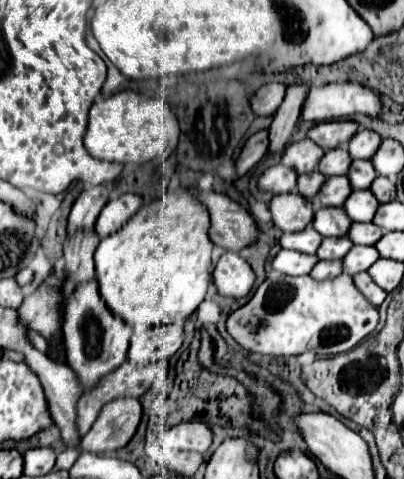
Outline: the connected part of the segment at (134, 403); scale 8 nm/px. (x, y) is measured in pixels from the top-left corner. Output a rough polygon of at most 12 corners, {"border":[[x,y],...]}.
{"border":[[138,399],[106,403],[82,437],[86,451],[124,447],[140,423]]}

